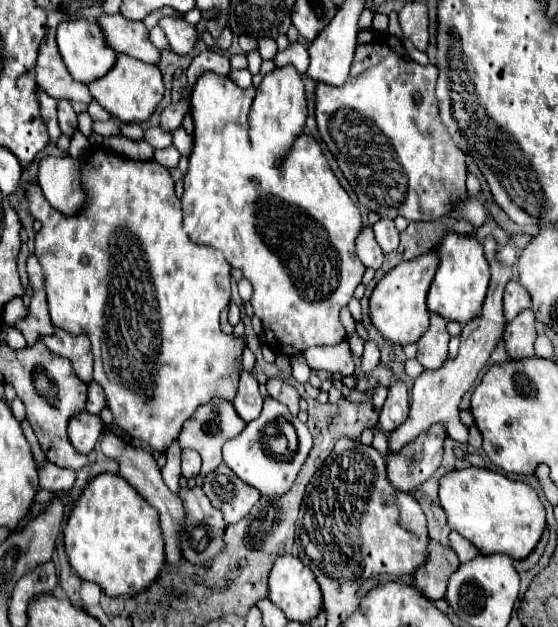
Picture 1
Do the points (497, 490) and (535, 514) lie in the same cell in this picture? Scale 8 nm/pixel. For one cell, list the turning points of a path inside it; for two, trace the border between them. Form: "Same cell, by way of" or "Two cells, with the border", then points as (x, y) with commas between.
Same cell, by way of (516, 499)

